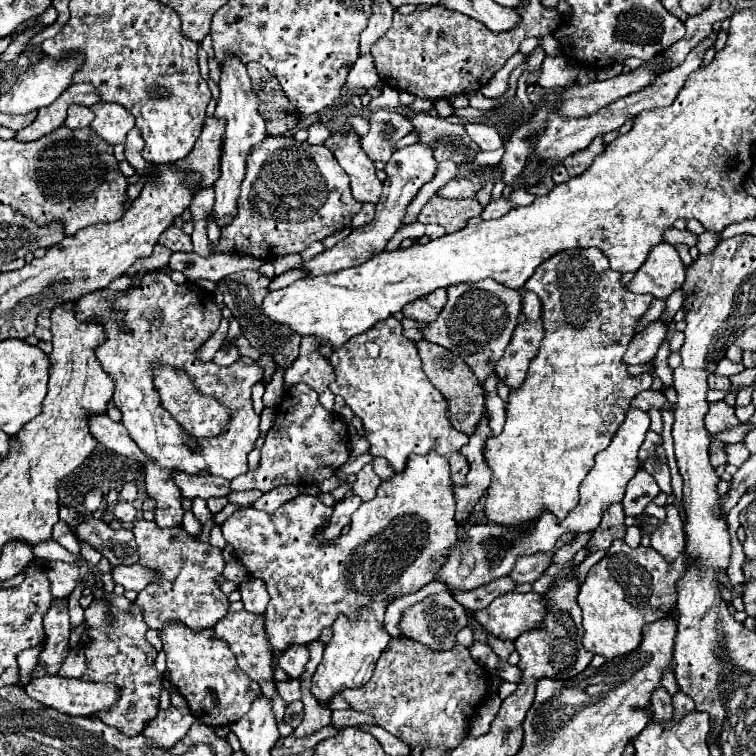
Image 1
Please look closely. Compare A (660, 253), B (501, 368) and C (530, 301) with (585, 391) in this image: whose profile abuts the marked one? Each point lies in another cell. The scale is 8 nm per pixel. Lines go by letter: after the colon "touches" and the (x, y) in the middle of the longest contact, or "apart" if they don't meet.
A: touches (638, 293)
B: touches (534, 357)
C: touches (538, 298)

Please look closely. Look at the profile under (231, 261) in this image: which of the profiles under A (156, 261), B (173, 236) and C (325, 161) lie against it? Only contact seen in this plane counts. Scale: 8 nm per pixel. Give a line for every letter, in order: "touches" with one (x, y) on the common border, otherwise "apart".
A: touches (168, 261)
B: touches (182, 252)
C: touches (242, 254)

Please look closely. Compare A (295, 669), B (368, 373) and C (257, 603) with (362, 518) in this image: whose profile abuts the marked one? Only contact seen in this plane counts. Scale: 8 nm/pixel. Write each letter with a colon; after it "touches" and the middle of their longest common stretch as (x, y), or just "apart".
A: touches (289, 648)
B: touches (425, 454)
C: touches (266, 590)

